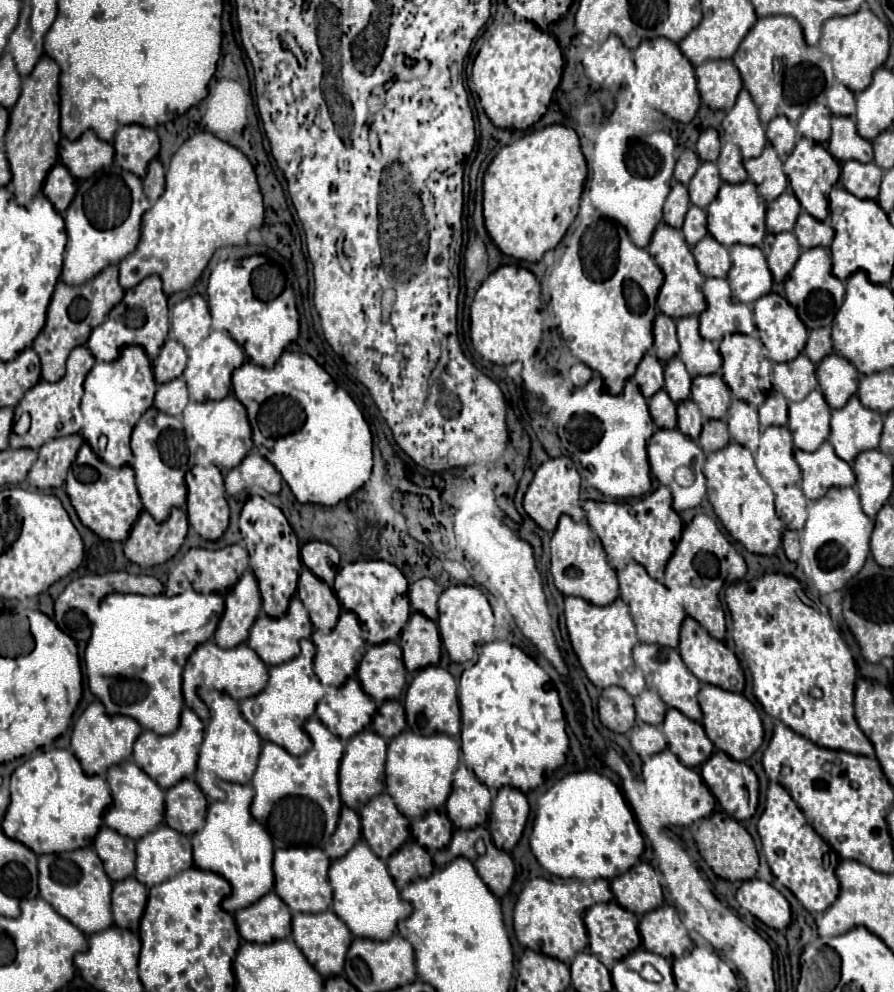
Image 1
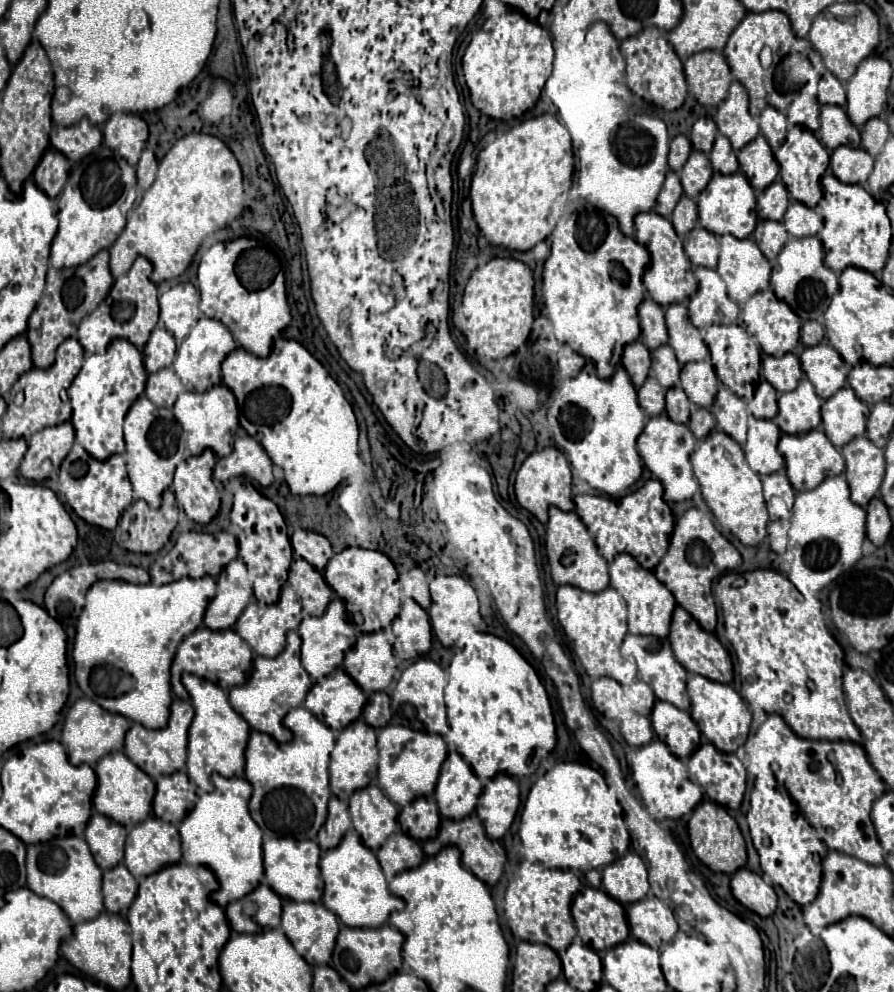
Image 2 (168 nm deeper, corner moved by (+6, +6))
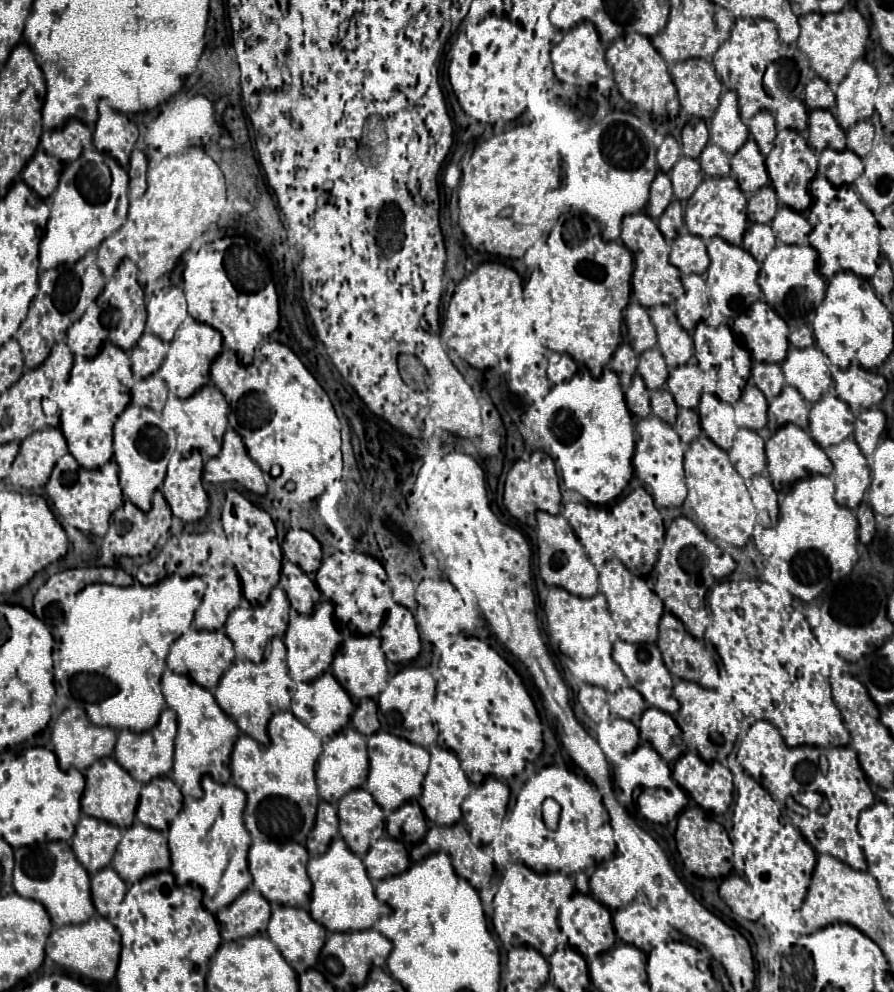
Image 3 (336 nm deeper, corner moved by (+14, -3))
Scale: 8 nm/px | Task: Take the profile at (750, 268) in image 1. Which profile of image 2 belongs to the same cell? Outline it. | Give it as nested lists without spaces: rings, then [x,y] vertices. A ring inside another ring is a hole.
[[[724,234],[720,238],[720,258],[716,272],[728,284],[728,296],[734,302],[740,302],[770,286],[772,266],[754,240],[740,240],[732,234]]]

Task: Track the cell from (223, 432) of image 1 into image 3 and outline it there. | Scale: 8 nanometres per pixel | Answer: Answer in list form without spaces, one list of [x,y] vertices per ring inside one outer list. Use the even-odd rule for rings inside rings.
[[[214,385],[202,387],[188,399],[170,399],[162,411],[164,421],[176,431],[178,451],[190,453],[192,449],[196,449],[196,451],[204,453],[206,457],[218,455],[218,447],[222,447],[222,435],[224,435],[226,423],[228,423],[226,415],[228,415],[228,403]]]

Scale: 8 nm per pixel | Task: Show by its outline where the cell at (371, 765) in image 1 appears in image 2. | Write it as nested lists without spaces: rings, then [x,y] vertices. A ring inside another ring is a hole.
[[[358,720],[346,726],[338,734],[336,746],[330,754],[330,790],[336,798],[342,798],[348,802],[350,794],[360,790],[362,786],[370,786],[376,780],[378,770],[378,746],[376,746],[376,730],[372,726],[366,726],[366,722]]]

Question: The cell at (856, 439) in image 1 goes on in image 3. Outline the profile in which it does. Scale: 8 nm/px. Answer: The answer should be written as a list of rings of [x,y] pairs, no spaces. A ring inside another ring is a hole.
[[[834,393],[822,395],[822,399],[812,405],[808,423],[812,439],[822,449],[842,443],[854,431],[854,415],[850,407],[846,407],[846,403],[842,403]]]

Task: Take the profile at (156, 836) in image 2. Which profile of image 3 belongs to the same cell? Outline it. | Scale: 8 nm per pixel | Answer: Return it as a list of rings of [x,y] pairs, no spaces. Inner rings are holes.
[[[140,823],[130,825],[114,853],[112,867],[126,883],[134,883],[154,871],[166,871],[170,867],[166,837]]]

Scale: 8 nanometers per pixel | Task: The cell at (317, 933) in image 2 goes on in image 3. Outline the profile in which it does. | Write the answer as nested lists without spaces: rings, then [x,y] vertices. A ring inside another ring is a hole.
[[[276,907],[266,933],[282,957],[298,969],[314,967],[326,941],[326,929],[302,907]]]

